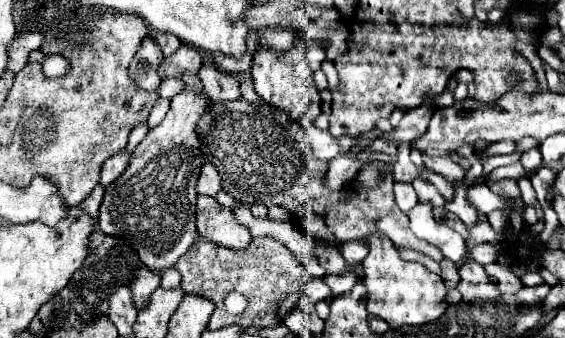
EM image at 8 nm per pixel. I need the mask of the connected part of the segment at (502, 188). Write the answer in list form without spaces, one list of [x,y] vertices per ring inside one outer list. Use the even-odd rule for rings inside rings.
[[[503,179],[501,181],[496,182],[488,182],[488,186],[490,186],[490,189],[497,195],[504,195],[510,200],[520,197],[521,192],[518,187],[518,184],[513,179]]]

